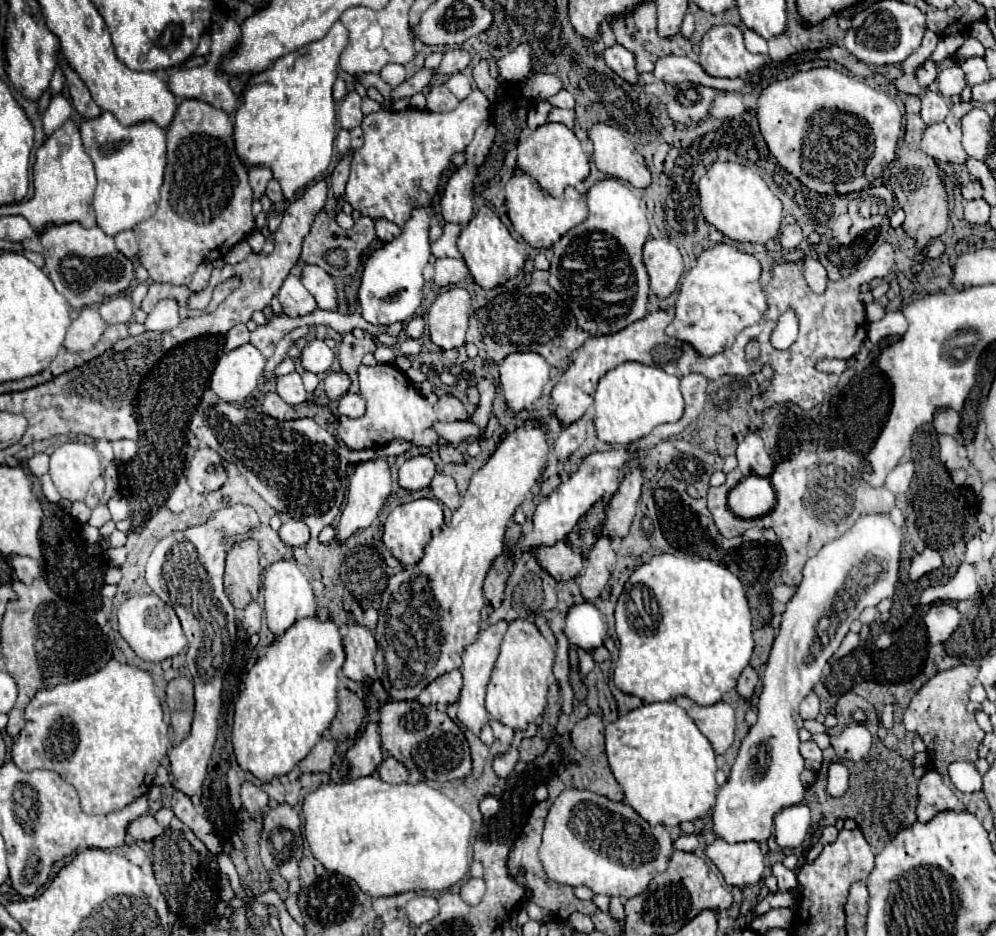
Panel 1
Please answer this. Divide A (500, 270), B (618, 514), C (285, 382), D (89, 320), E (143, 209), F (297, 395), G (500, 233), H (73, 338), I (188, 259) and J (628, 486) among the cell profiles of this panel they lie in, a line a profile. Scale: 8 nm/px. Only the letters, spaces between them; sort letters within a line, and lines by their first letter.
A G
B J
C F
D H
E
I

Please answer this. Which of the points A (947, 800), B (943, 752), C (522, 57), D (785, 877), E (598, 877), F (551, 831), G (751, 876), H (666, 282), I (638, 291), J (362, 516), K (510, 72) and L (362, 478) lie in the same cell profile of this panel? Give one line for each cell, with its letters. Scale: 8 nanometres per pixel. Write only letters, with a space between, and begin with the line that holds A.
A
B
C K
D
E F
G
H
I
J L

